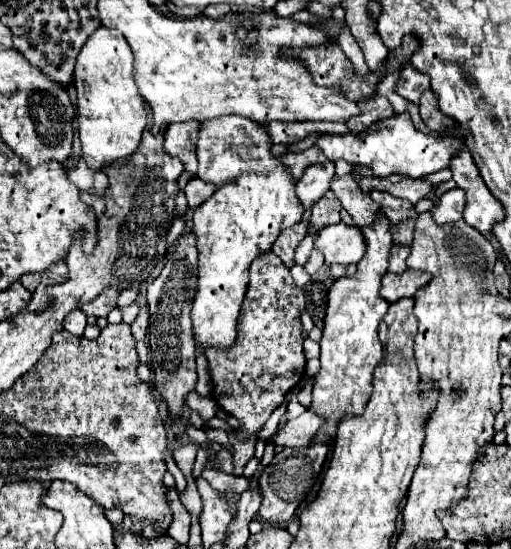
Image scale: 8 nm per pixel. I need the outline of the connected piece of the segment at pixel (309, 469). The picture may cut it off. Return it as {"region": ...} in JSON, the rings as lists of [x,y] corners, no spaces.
{"region":[[[316,443],[316,445],[308,445],[308,447],[300,447],[300,449],[286,449],[286,451],[274,455],[270,467],[266,467],[260,477],[260,487],[264,493],[260,517],[266,523],[280,525],[280,527],[288,525],[288,521],[294,517],[298,505],[302,503],[302,499],[306,499],[310,487],[314,485],[314,481],[326,461],[326,453],[328,453],[328,447],[322,443]]]}

